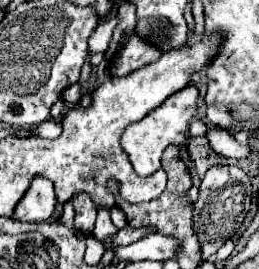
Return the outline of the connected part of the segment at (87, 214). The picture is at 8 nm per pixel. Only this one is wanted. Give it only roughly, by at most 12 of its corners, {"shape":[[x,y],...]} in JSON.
{"shape":[[88,193],[72,197],[74,227],[92,233],[96,205]]}

